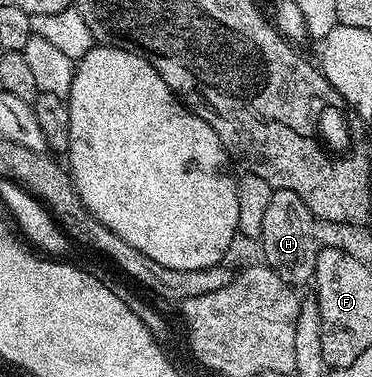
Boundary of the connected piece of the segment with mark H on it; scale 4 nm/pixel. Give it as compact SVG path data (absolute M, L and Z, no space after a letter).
M272 190L258 239L263 245L262 261L273 272L277 272L281 280L293 287L302 288L315 277L315 265L321 249L321 242L315 239L315 226L317 227L317 220L309 208L305 208L305 200L301 200L297 192Z

